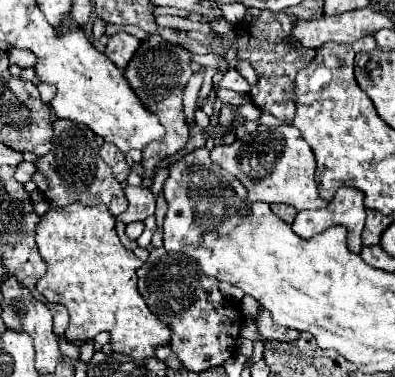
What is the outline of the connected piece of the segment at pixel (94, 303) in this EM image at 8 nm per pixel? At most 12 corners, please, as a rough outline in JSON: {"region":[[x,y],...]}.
{"region":[[49,207],[37,289],[67,339],[109,331],[137,361],[169,327],[137,291],[143,261],[107,207]]}

